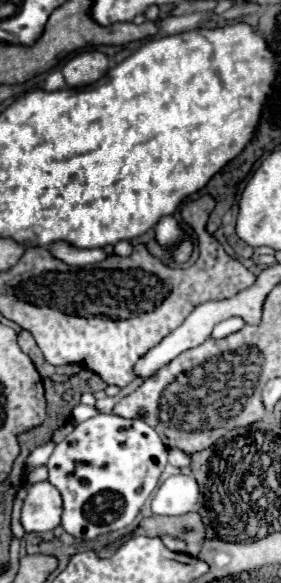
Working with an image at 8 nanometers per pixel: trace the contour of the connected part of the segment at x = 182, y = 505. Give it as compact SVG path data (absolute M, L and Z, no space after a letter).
M174 474L168 476L156 490L152 498L152 512L162 516L180 516L194 510L200 500L198 482L194 476Z

